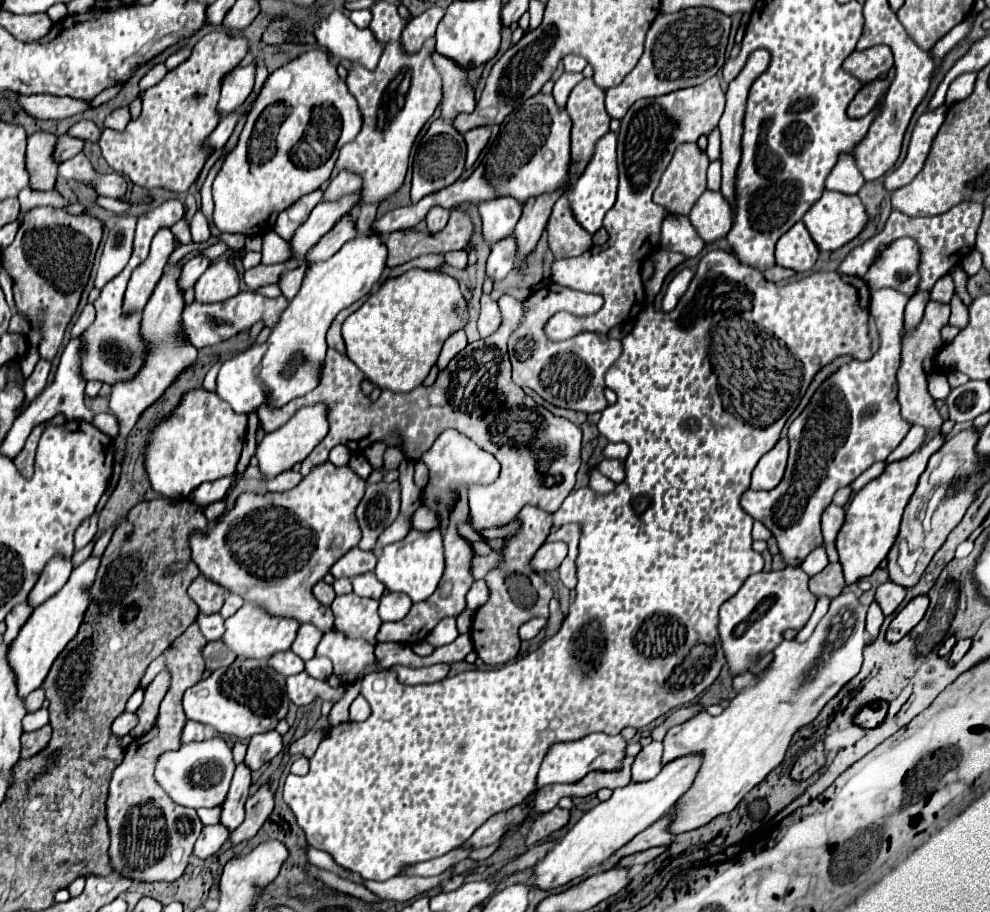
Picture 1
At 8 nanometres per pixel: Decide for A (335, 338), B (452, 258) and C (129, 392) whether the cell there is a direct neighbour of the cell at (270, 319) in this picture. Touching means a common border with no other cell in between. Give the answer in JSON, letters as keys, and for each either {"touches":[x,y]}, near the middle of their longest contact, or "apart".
{"A":"apart","B":"apart","C":{"touches":[184,332]}}

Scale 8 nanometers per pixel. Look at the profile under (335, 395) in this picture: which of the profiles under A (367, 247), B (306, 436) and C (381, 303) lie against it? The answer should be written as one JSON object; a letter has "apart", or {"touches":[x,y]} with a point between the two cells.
{"A":{"touches":[301,395]},"B":{"touches":[296,412]},"C":{"touches":[401,392]}}

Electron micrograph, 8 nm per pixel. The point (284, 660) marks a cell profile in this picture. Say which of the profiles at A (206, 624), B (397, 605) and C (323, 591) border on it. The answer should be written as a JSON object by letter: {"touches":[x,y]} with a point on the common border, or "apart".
{"A":"apart","B":"apart","C":"apart"}

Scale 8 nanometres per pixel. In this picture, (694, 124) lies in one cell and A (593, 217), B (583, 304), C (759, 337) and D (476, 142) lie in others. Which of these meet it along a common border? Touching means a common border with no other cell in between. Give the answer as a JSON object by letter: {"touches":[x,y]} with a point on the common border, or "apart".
{"A":{"touches":[618,181]},"B":{"touches":[575,315]},"C":{"touches":[638,314]},"D":"apart"}

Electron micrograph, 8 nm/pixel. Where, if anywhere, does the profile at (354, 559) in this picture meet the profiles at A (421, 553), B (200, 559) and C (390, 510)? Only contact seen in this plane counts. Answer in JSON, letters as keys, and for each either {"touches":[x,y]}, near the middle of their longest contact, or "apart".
{"A":{"touches":[376,562]},"B":{"touches":[342,556]},"C":{"touches":[365,549]}}

